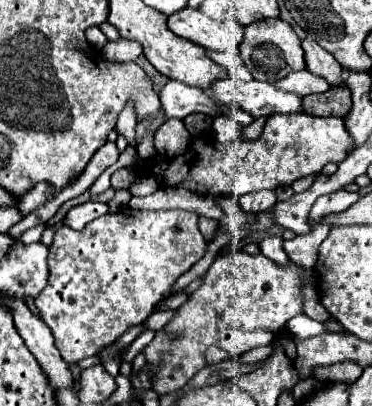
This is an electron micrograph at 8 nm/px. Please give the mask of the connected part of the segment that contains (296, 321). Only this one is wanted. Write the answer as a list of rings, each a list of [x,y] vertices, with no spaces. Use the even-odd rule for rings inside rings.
[[[305,313],[295,315],[285,327],[289,329],[289,333],[299,335],[299,337],[313,337],[313,335],[319,335],[319,333],[327,331],[327,329],[323,327],[323,323],[317,323],[317,321],[313,321],[313,319],[309,319]]]

